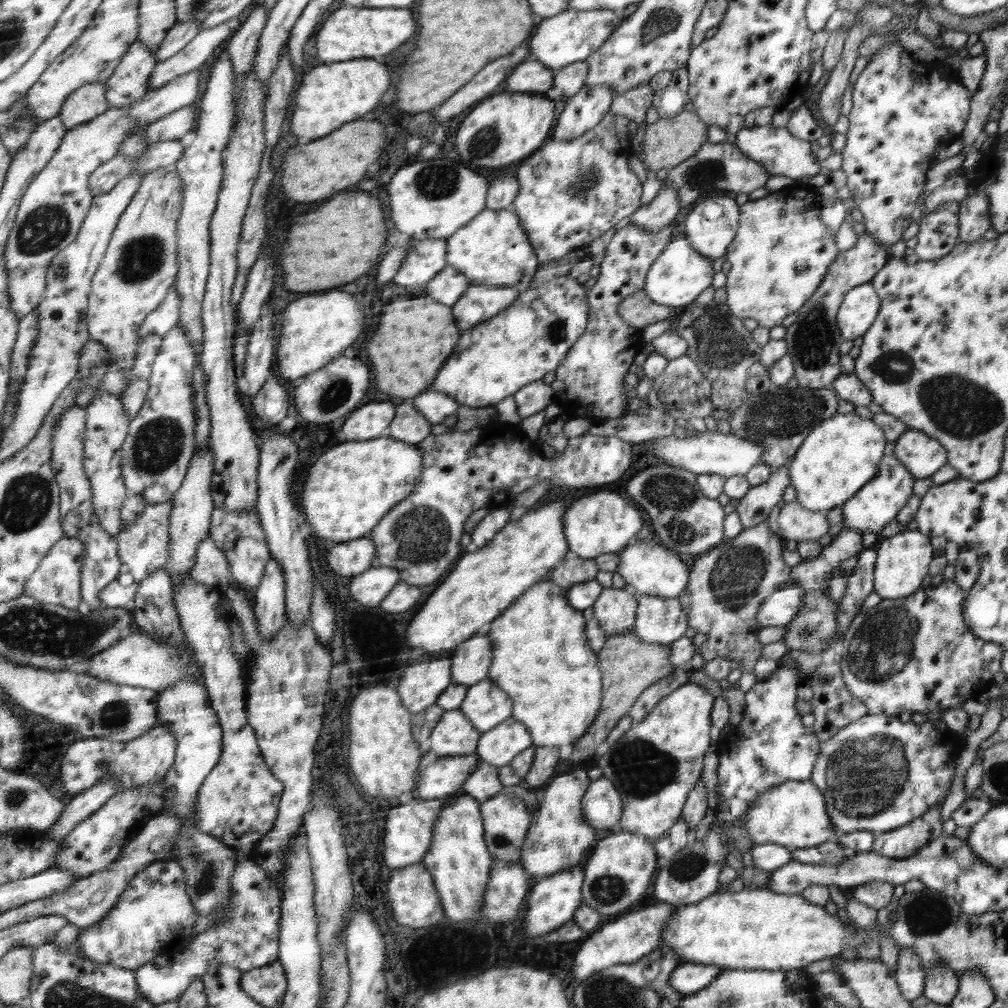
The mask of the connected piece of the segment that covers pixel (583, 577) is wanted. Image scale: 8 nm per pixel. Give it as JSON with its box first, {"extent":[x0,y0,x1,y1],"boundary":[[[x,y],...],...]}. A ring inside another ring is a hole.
{"extent":[550,555,599,589],"boundary":[[[571,555],[559,563],[556,570],[552,572],[550,580],[560,585],[562,588],[569,589],[571,586],[581,582],[592,580],[598,574],[599,568],[594,559],[585,559]]]}

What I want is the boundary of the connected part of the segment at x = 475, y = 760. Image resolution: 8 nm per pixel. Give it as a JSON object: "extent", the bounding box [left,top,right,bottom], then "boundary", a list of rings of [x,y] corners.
{"extent":[419,754,482,799],"boundary":[[[478,754],[432,757],[419,776],[420,799],[454,796],[482,763]]]}

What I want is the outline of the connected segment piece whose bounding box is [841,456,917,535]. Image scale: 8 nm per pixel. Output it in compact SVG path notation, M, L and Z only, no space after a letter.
M884 456L876 475L866 482L841 508L844 513L844 528L867 533L880 534L889 523L898 519L898 514L911 501L917 480L910 470L896 456Z

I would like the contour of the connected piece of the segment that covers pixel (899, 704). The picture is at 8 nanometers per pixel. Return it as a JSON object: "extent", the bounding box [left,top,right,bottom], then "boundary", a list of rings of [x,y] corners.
{"extent":[839,580,1003,716],"boundary":[[[944,580],[939,585],[920,588],[920,591],[902,599],[883,599],[876,607],[854,617],[841,637],[842,660],[839,665],[846,688],[864,703],[868,715],[899,716],[902,712],[927,715],[950,708],[962,709],[964,700],[987,694],[994,686],[994,676],[1000,672],[1003,646],[970,632],[962,615],[966,598],[956,581]]]}

